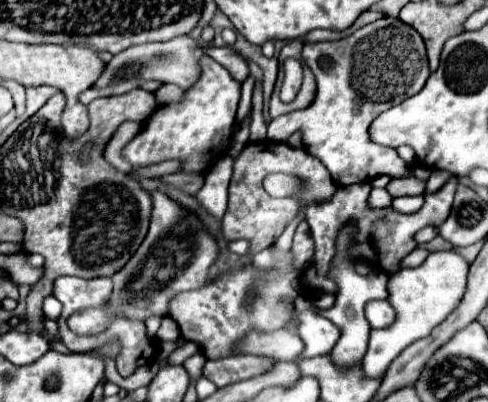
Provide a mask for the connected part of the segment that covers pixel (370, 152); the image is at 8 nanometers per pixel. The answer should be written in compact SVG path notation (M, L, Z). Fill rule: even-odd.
M386 16L382 20L366 24L364 28L356 30L348 38L342 38L336 42L310 42L304 46L302 58L316 76L316 84L318 84L316 98L308 108L304 108L300 112L278 116L276 120L272 120L268 124L266 138L274 140L274 142L286 142L292 132L302 130L302 140L304 140L306 150L328 168L332 180L338 186L370 182L382 174L392 176L392 178L404 178L406 168L410 168L410 166L404 160L400 160L400 156L394 148L386 148L386 146L372 142L368 128L380 112L400 104L408 96L418 94L422 90L422 86L426 84L430 70L428 70L426 48L424 48L420 34L412 26L406 26L402 20Z

